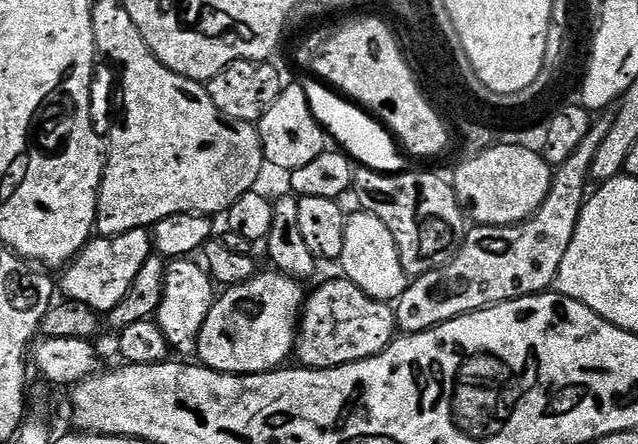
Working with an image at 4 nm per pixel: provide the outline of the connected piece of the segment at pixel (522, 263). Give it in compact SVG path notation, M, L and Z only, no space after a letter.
M598 115L591 120L588 135L584 135L580 147L576 147L576 151L572 151L572 155L568 155L568 159L564 159L564 163L553 170L548 195L528 220L521 221L518 225L475 224L467 232L458 253L447 265L413 278L396 302L394 318L398 320L398 329L403 334L423 333L465 313L485 309L488 305L499 305L505 301L515 301L518 297L531 297L533 293L547 292L557 282L560 263L564 263L568 243L572 243L572 235L576 235L576 223L588 196L586 181L591 180L592 159L596 159L600 143L604 143L608 131L612 131L613 122L613 116L610 115Z

